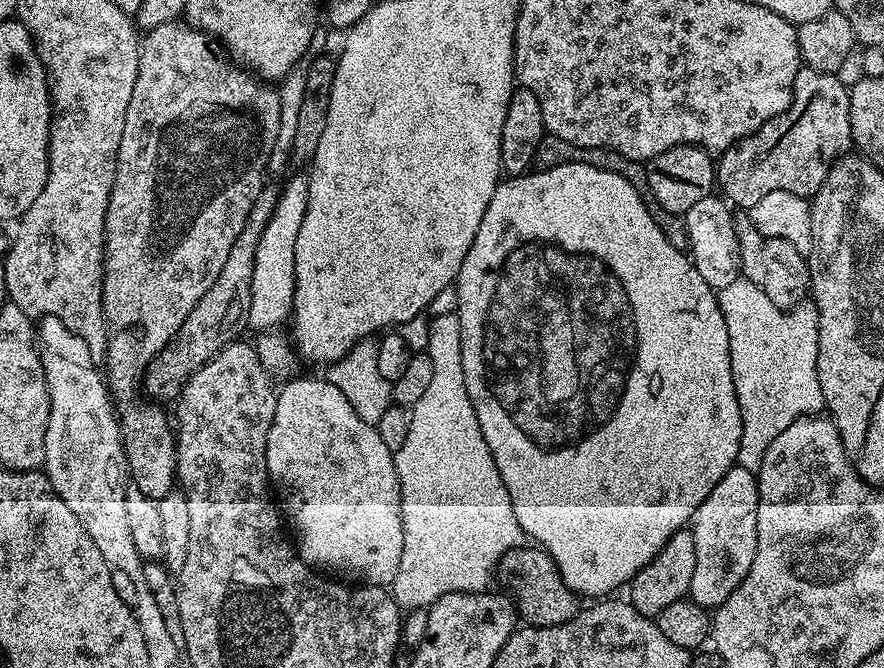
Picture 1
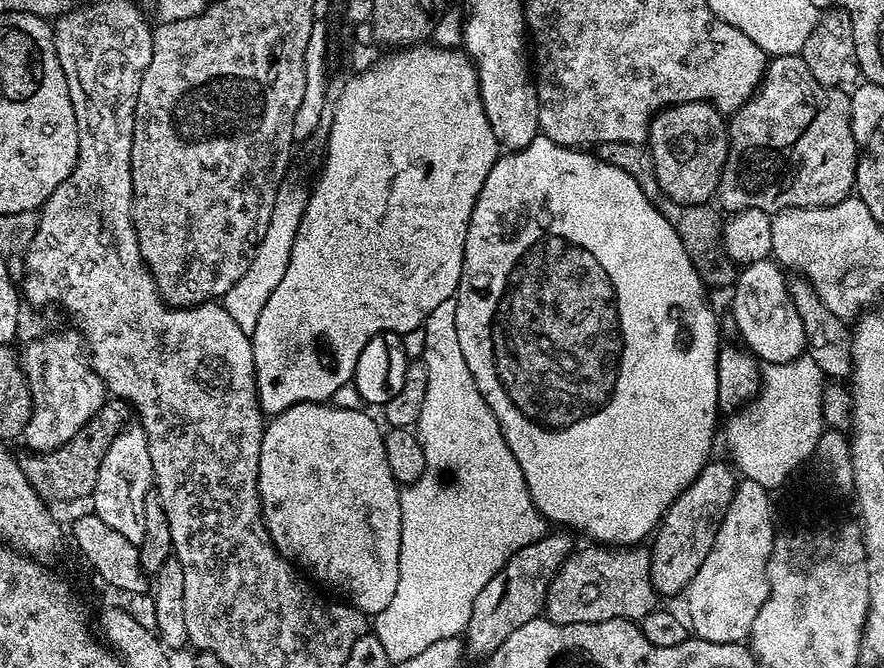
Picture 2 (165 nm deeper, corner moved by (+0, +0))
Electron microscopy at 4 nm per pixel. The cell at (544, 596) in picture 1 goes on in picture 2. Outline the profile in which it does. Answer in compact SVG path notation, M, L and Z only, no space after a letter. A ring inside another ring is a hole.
M588 546L577 547L565 560L558 574L550 582L544 599L547 619L556 624L593 624L611 620L639 622L643 616L654 611L658 604L658 593L650 578L651 551L644 546Z

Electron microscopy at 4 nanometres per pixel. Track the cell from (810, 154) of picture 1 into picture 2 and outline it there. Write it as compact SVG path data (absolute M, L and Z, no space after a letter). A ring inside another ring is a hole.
M803 55L771 57L768 61L768 68L764 72L764 81L756 89L756 93L739 110L731 113L728 120L728 157L726 158L726 166L722 170L720 184L716 188L716 196L721 204L719 204L719 207L728 214L741 212L747 208L757 208L763 212L775 214L781 212L783 208L821 208L822 206L830 206L853 195L856 186L858 145L854 142L854 136L850 130L850 102L848 97L849 93L843 87L828 88L825 84L819 84L808 73L808 67Z

